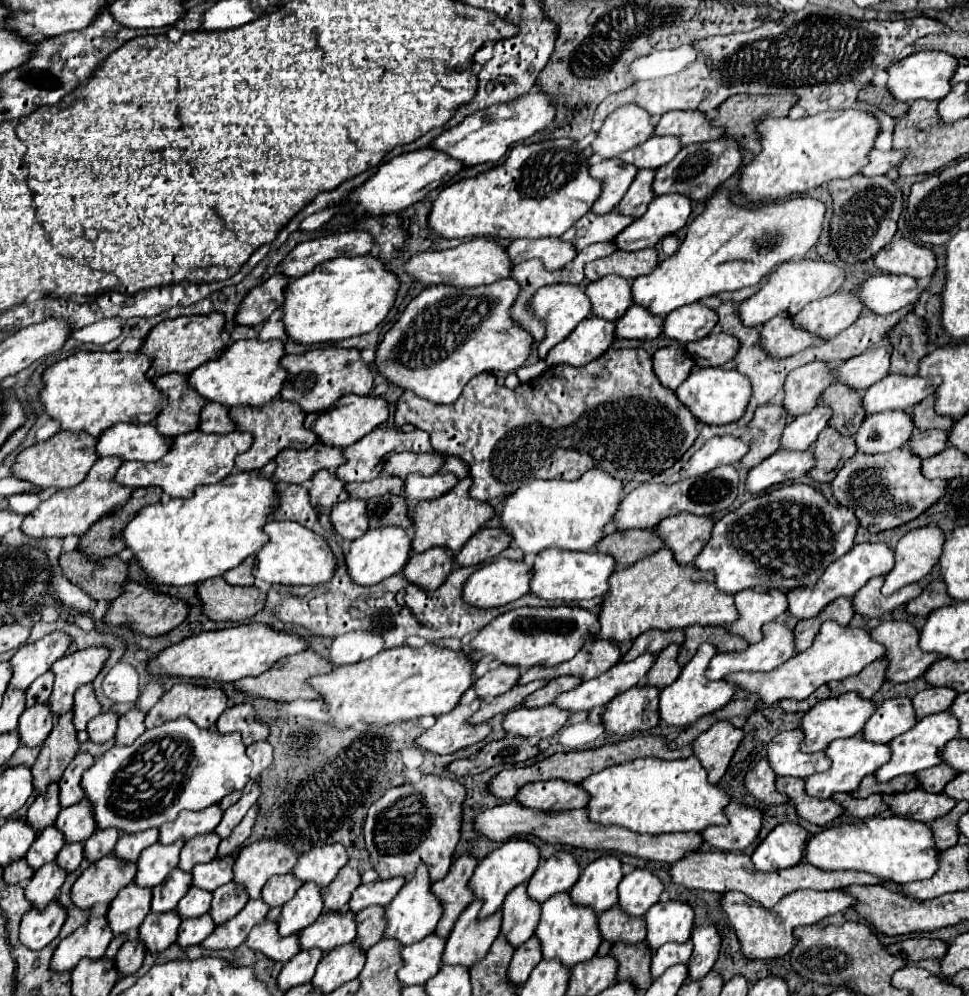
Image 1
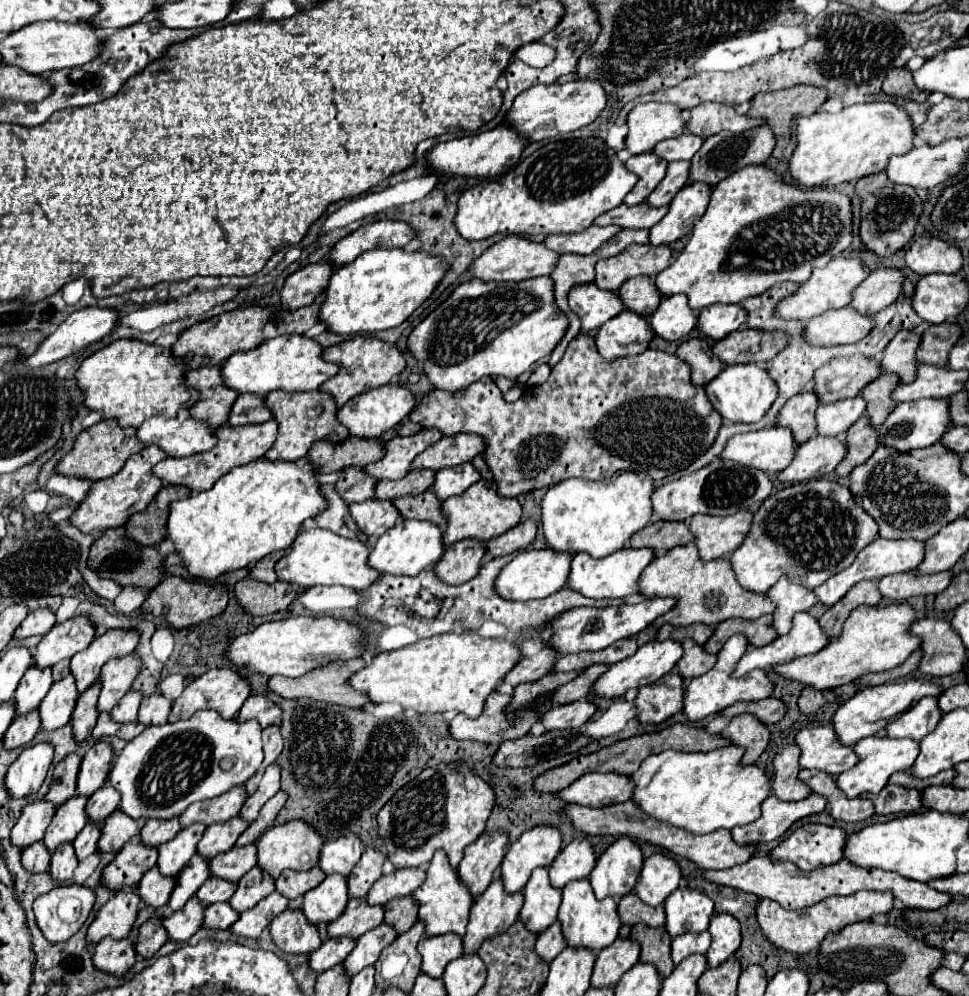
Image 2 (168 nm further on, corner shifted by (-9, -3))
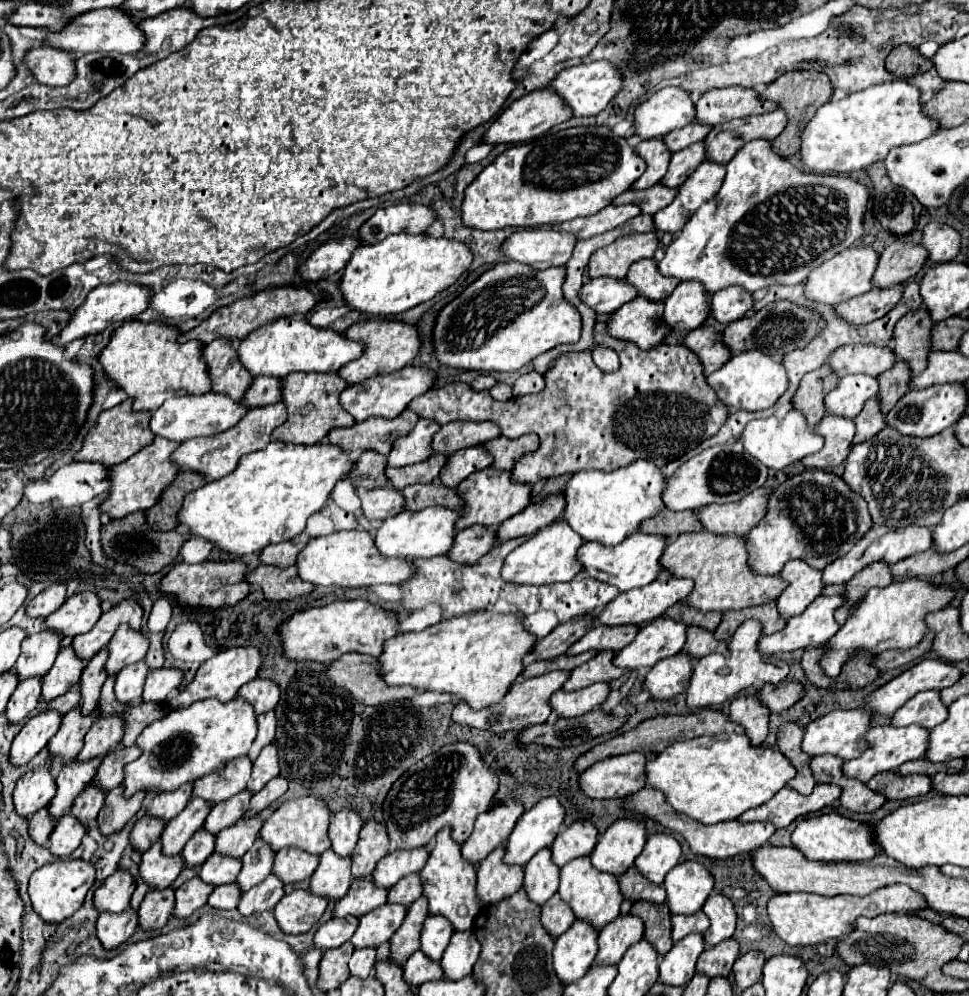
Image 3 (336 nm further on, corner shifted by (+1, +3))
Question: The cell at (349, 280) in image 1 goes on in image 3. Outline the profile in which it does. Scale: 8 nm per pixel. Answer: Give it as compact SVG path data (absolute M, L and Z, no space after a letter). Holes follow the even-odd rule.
M394 234L384 238L378 244L362 244L354 250L348 266L342 274L342 294L348 306L368 312L368 314L380 314L380 316L394 316L400 312L406 312L422 302L432 300L438 292L450 288L462 272L466 272L472 264L472 252L464 242L450 240L450 238L432 238L428 234Z

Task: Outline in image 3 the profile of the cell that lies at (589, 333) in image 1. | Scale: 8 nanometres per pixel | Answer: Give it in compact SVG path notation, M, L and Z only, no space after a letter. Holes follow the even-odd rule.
M642 296L618 308L608 320L608 332L614 338L630 340L644 350L662 344L668 336L668 328L670 326L662 322L662 302Z

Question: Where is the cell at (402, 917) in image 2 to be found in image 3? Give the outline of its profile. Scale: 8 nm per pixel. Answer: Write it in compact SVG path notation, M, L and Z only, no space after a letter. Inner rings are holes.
M410 874L402 880L398 880L390 892L388 892L388 902L396 902L396 904L404 904L410 906L418 896L422 894L422 880L418 878L418 874Z

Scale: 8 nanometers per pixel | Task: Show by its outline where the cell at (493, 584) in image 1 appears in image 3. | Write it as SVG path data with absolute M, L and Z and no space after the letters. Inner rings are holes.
M556 520L548 528L530 536L524 544L520 544L504 562L502 578L516 584L554 584L554 582L570 582L580 570L578 564L578 548L584 544L582 536L576 534L566 522Z

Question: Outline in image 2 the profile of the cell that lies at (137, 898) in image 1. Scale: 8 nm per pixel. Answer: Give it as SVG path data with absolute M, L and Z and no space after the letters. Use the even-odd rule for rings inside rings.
M154 866L152 870L146 872L146 876L138 882L138 896L146 906L152 906L154 910L162 908L174 888L174 878L166 878L158 872L158 868Z

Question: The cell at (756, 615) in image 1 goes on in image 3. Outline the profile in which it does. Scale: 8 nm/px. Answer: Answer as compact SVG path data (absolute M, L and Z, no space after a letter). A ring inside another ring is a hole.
M790 560L780 576L788 582L788 588L776 600L778 612L784 618L802 614L802 610L822 594L822 570L814 570L802 560Z

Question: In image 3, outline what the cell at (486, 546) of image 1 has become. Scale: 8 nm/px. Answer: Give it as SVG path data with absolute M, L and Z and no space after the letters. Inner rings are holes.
M550 494L540 502L532 502L524 512L502 522L502 526L498 528L498 542L536 534L542 526L548 526L562 516L562 510L566 508L564 504L566 500L562 498L562 494Z

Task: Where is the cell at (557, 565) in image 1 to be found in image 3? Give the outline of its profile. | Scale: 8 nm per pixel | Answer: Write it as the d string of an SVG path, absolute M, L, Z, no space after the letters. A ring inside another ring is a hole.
M634 532L632 536L628 536L616 546L602 546L598 542L586 542L578 550L578 560L582 562L584 572L588 572L592 578L612 584L624 592L624 590L646 586L664 572L664 566L660 564L660 556L664 548L666 548L666 536Z

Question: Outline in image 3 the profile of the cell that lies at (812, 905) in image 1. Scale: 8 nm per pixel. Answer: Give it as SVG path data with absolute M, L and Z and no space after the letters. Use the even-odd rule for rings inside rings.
M892 884L886 888L880 888L868 896L818 896L818 894L806 894L806 892L794 892L794 894L778 894L768 902L768 916L774 926L774 932L790 946L810 946L820 944L826 940L842 940L846 934L850 934L856 928L856 918L866 916L880 916L886 912L918 912L928 908L922 894L912 890L904 884Z

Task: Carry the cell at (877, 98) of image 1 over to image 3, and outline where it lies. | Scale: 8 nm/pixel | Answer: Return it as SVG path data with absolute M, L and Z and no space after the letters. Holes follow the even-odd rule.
M896 46L886 58L886 70L904 78L930 70L930 58L924 58L914 46Z

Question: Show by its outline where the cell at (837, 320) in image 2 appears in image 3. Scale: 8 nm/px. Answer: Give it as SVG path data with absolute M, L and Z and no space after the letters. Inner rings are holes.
M904 284L890 286L886 290L874 288L868 294L854 296L854 298L838 304L836 314L854 326L874 322L874 320L886 316L886 312L890 312L890 308L894 308L900 302L902 290L904 290Z

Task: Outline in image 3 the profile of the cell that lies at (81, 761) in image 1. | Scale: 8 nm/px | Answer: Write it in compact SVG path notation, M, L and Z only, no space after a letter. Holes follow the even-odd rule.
M118 714L98 718L90 732L84 738L84 748L78 754L78 760L90 760L96 756L108 754L108 750L118 744L124 736L124 718Z

